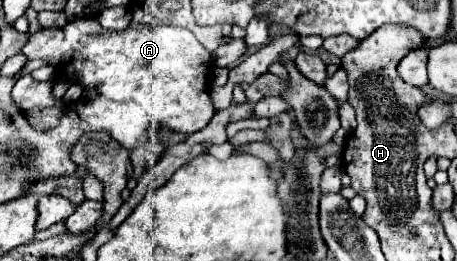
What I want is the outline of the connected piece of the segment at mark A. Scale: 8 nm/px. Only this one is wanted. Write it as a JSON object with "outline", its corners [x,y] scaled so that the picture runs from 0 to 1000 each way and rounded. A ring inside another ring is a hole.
{"outline":[[[179,65],[179,73],[175,73],[175,80],[158,80],[158,88],[149,88],[149,96],[144,96],[144,103],[136,103],[136,111],[88,111],[88,119],[79,119],[79,126],[70,126],[70,134],[66,134],[66,149],[61,149],[61,165],[57,165],[57,172],[53,172],[53,188],[48,188],[48,203],[53,203],[53,211],[57,211],[57,218],[61,218],[61,226],[96,226],[96,234],[105,234],[105,241],[109,241],[109,249],[118,249],[118,257],[123,257],[123,264],[131,264],[131,257],[136,257],[136,287],[162,287],[162,295],[166,295],[166,303],[171,303],[171,318],[175,318],[175,326],[179,326],[179,333],[210,333],[210,341],[214,341],[214,356],[219,356],[219,364],[223,364],[223,372],[232,372],[232,379],[245,379],[245,387],[280,387],[280,379],[289,379],[289,387],[298,387],[298,402],[302,402],[302,441],[306,441],[306,494],[311,494],[311,502],[315,502],[315,525],[311,525],[311,533],[306,533],[306,540],[302,540],[302,548],[298,548],[298,556],[293,556],[293,563],[289,563],[289,571],[278,571],[278,575],[280,575],[280,586],[282,586],[282,625],[284,625],[284,586],[289,586],[289,579],[293,579],[293,571],[298,571],[298,563],[302,563],[302,556],[306,556],[306,548],[311,548],[311,540],[319,540],[319,533],[324,533],[324,502],[328,502],[328,471],[359,471],[359,479],[363,479],[363,487],[368,487],[368,494],[376,494],[376,502],[381,502],[381,510],[376,510],[376,517],[407,517],[407,525],[411,525],[411,517],[416,517],[416,510],[425,510],[425,502],[438,502],[438,494],[442,494],[442,471],[451,471],[451,464],[460,464],[460,460],[462,460],[462,456],[464,456],[464,441],[468,441],[468,418],[464,418],[464,387],[460,387],[460,318],[455,318],[455,295],[451,295],[451,287],[455,287],[455,272],[460,272],[460,257],[464,257],[464,211],[460,211],[460,203],[455,203],[455,195],[451,195],[451,188],[446,188],[446,180],[442,180],[442,172],[438,172],[438,165],[433,165],[433,157],[429,157],[429,149],[425,149],[425,134],[420,134],[420,126],[416,126],[416,119],[407,119],[407,111],[398,111],[398,103],[333,103],[333,111],[328,111],[328,103],[324,103],[324,96],[315,96],[315,88],[284,88],[284,111],[276,111],[276,119],[232,119],[232,111],[228,111],[228,103],[219,103],[219,88],[214,88],[214,73],[210,73],[210,65]]]}

